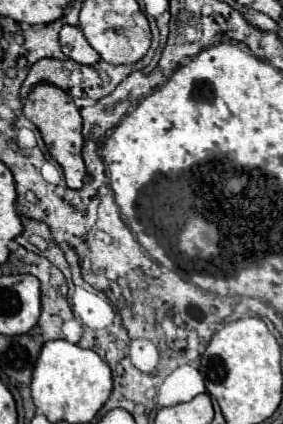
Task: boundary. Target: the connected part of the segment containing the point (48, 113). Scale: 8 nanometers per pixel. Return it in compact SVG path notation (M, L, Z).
M41 82L29 94L29 98L23 106L23 114L39 128L49 154L63 168L63 176L65 176L67 186L71 190L79 190L83 186L87 170L85 170L85 162L83 162L83 156L81 156L81 150L83 150L83 144L85 144L83 134L81 134L83 118L79 114L79 108L75 106L73 98L69 94L65 94L61 88Z

